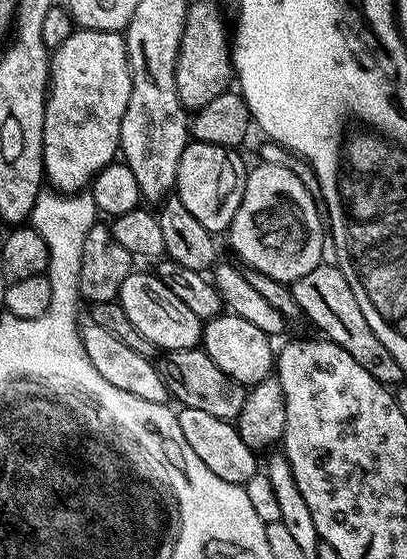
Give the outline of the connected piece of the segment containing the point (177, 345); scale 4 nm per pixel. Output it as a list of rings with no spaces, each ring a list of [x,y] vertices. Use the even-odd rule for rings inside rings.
[[[132,272],[121,284],[119,289],[118,304],[125,308],[125,316],[137,327],[137,332],[145,336],[160,351],[193,350],[203,341],[204,319],[199,318],[174,293],[159,279],[158,273],[138,274]]]

